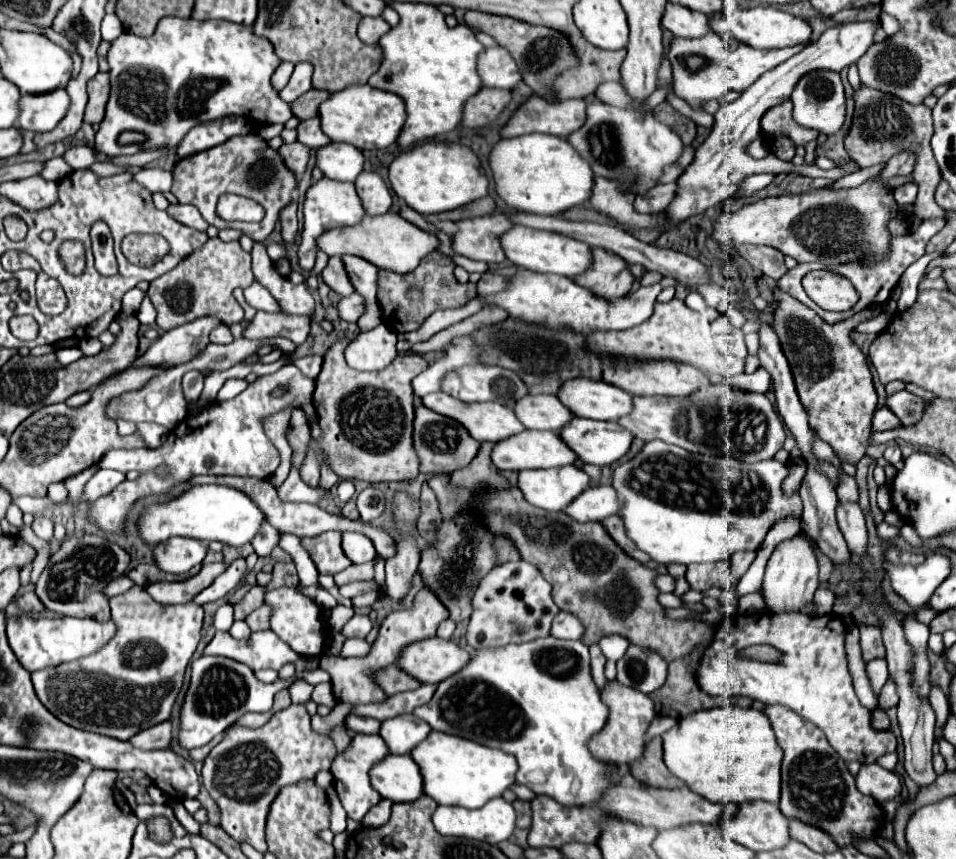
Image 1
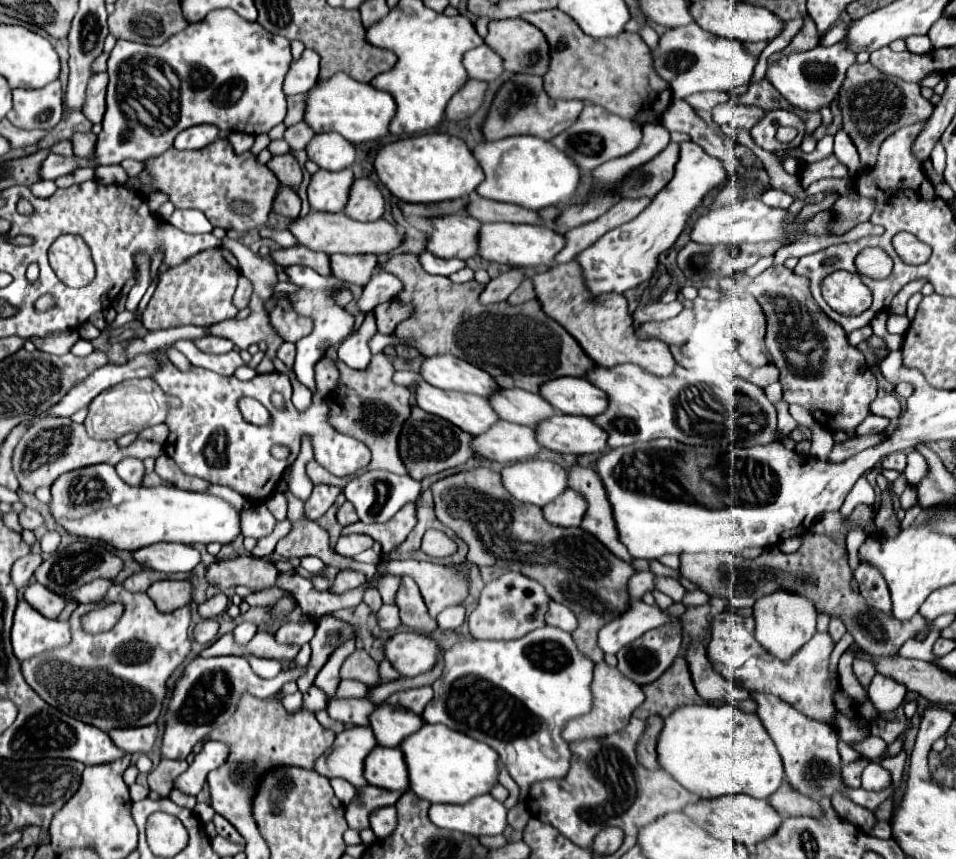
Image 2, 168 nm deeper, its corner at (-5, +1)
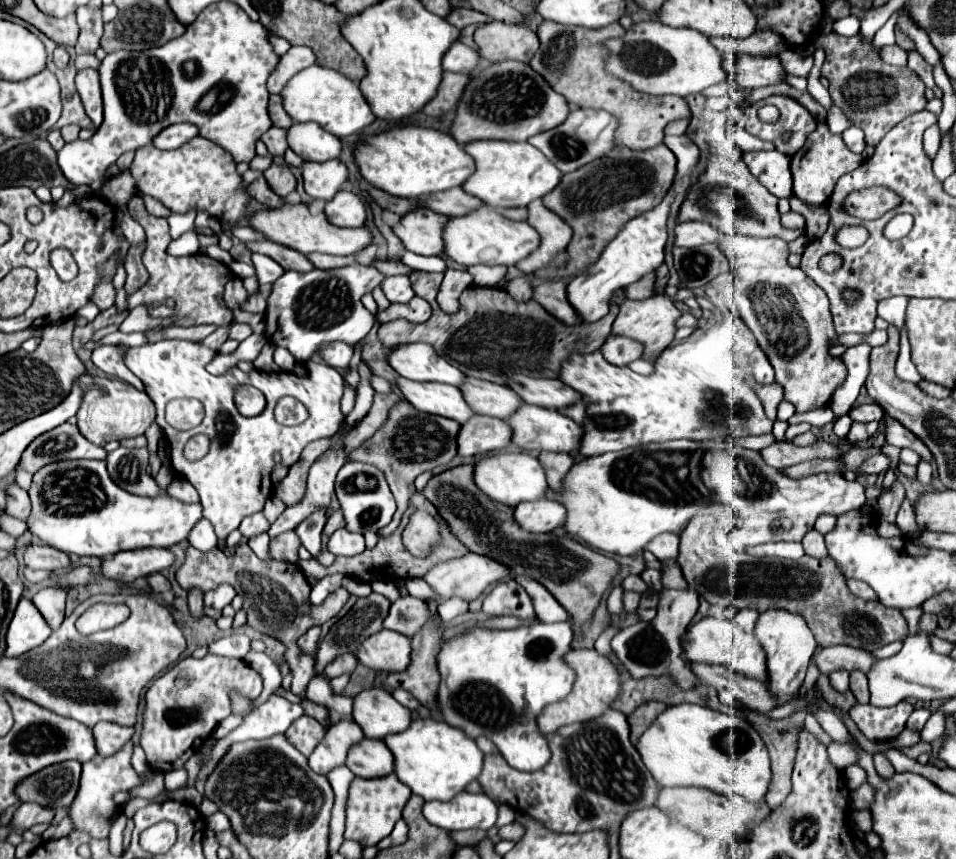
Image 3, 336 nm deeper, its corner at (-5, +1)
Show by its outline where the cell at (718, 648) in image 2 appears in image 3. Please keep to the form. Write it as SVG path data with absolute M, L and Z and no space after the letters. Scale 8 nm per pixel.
M702 618L694 626L688 628L688 634L684 636L686 650L684 654L688 656L690 662L702 662L702 664L722 664L732 668L738 674L744 674L748 678L768 682L768 668L766 668L766 652L764 648L756 642L756 638L748 632L744 632L734 620L726 618Z

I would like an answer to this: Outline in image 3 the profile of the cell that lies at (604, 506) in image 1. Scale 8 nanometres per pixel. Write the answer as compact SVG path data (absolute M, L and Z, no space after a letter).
M550 498L522 502L514 508L514 518L518 518L518 524L524 526L524 530L530 530L534 534L562 528L566 522L566 514L568 514L566 506Z

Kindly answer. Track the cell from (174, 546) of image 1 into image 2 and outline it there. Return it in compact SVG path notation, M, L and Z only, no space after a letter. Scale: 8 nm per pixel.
M160 542L132 552L132 558L150 570L190 572L200 562L200 552L186 544Z

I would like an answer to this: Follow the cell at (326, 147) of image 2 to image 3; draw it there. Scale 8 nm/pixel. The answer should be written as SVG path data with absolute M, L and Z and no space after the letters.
M316 122L290 126L288 134L290 134L290 148L304 162L326 162L332 158L340 158L342 152L340 138L326 132Z

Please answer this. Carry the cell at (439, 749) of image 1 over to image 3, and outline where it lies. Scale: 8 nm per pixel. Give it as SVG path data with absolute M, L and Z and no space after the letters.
M436 718L414 720L408 730L402 734L390 734L384 742L394 754L394 774L398 780L424 800L452 800L464 792L470 782L478 780L484 766L484 752L478 748L476 740Z

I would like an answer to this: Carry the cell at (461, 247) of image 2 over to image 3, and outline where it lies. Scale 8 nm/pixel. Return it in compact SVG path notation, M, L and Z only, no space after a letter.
M418 208L402 216L394 226L396 236L404 242L406 250L422 256L440 256L444 252L444 228L450 216Z

